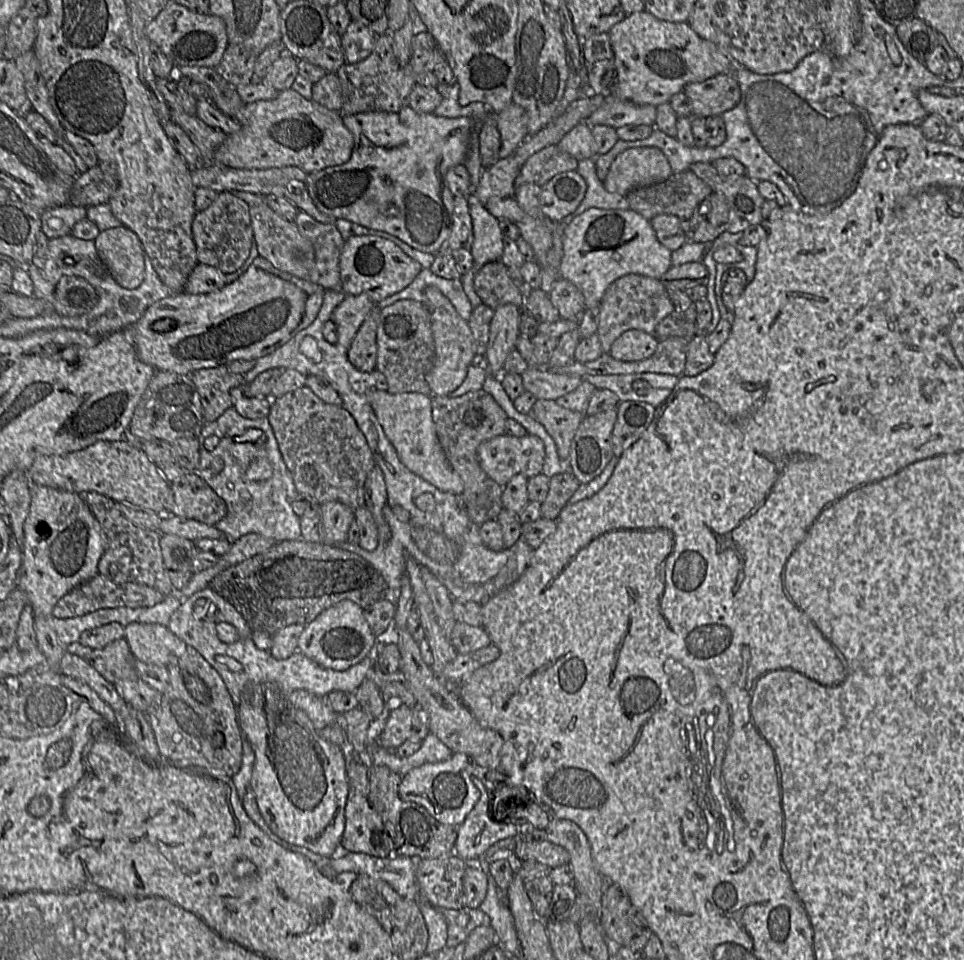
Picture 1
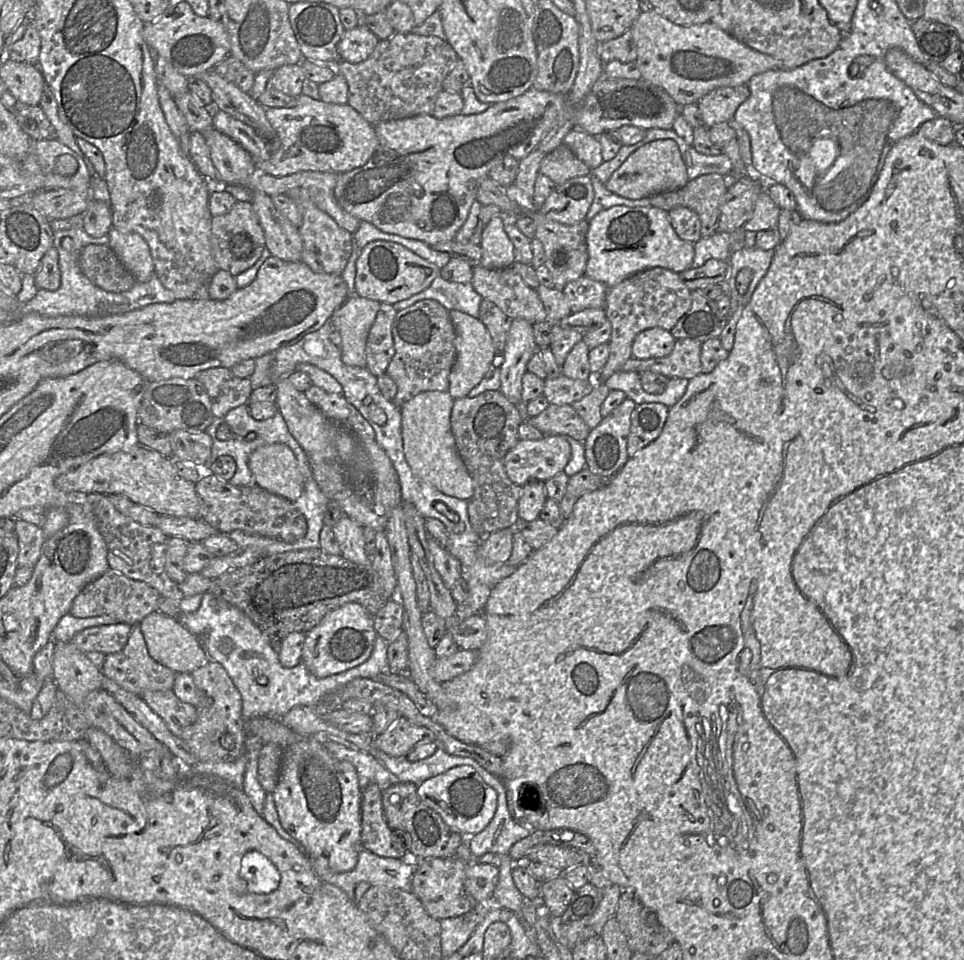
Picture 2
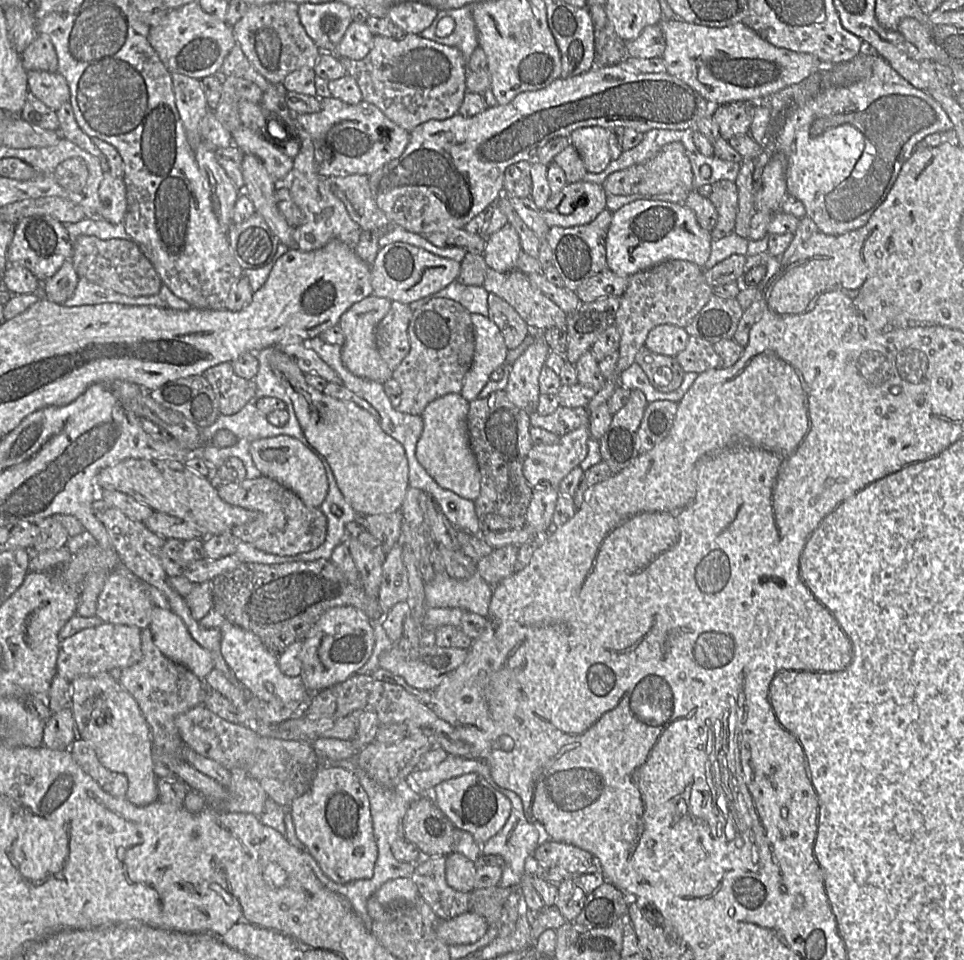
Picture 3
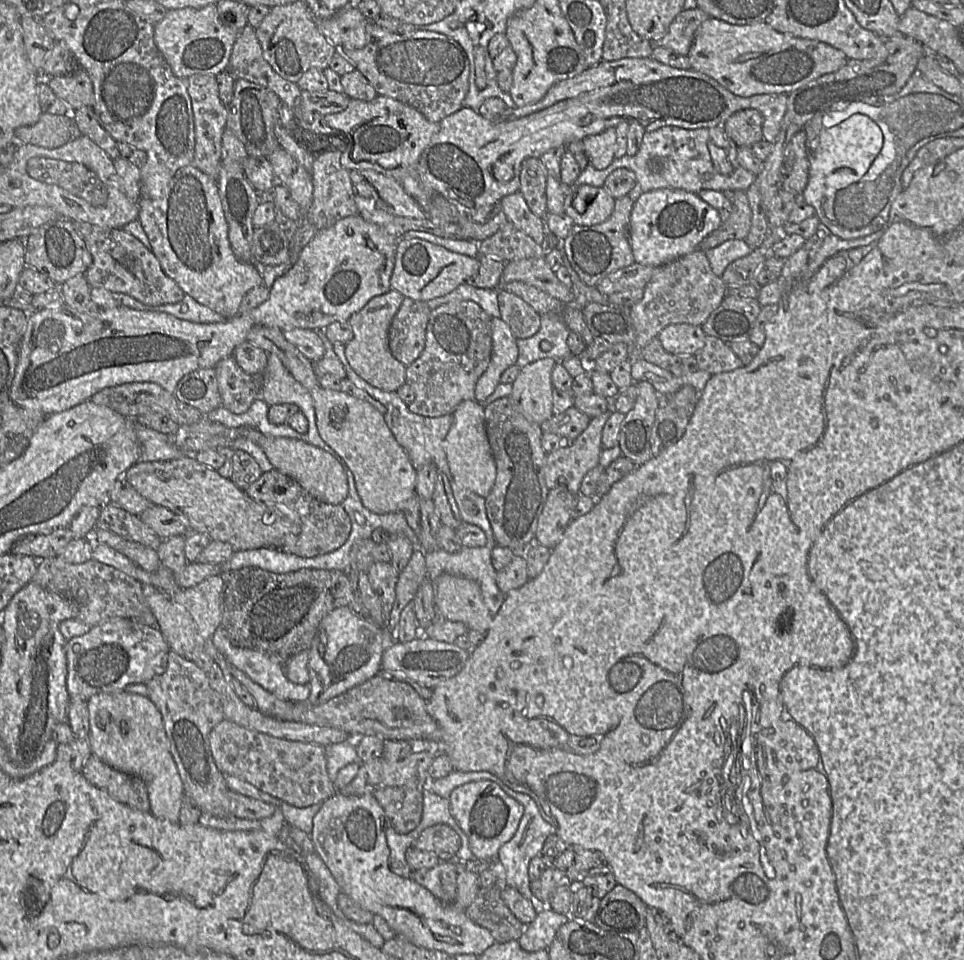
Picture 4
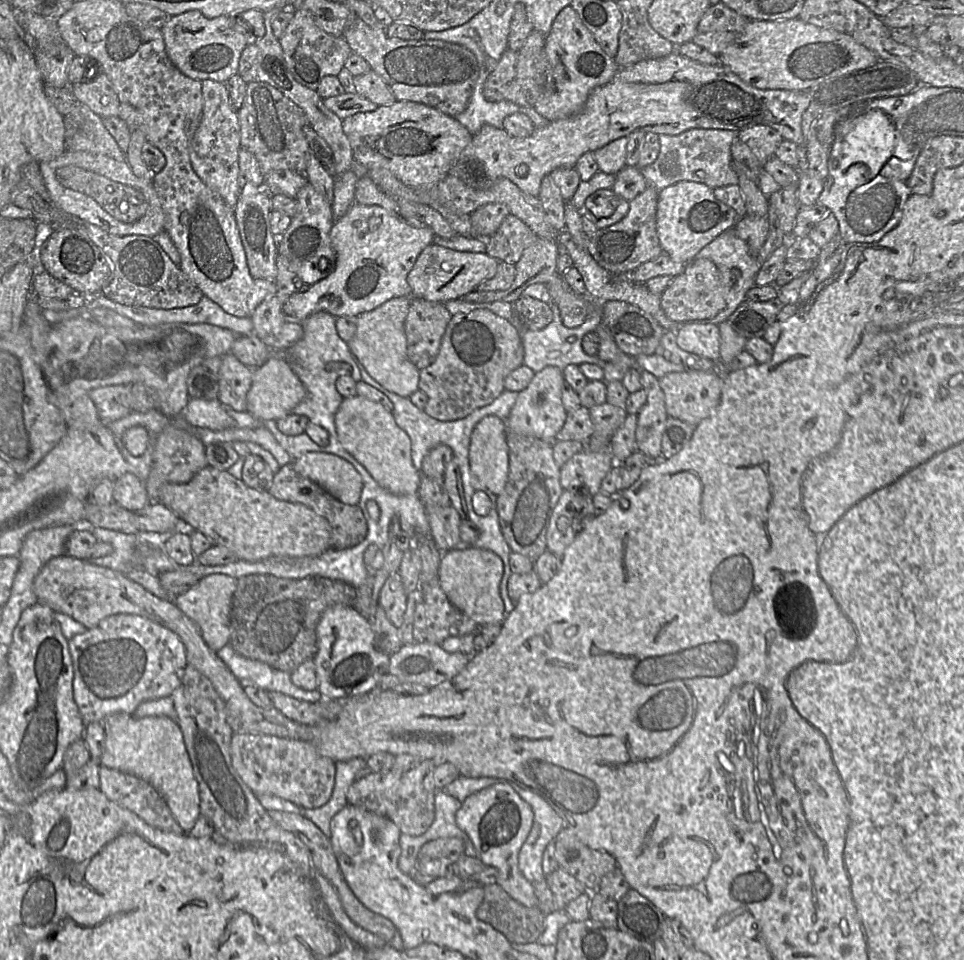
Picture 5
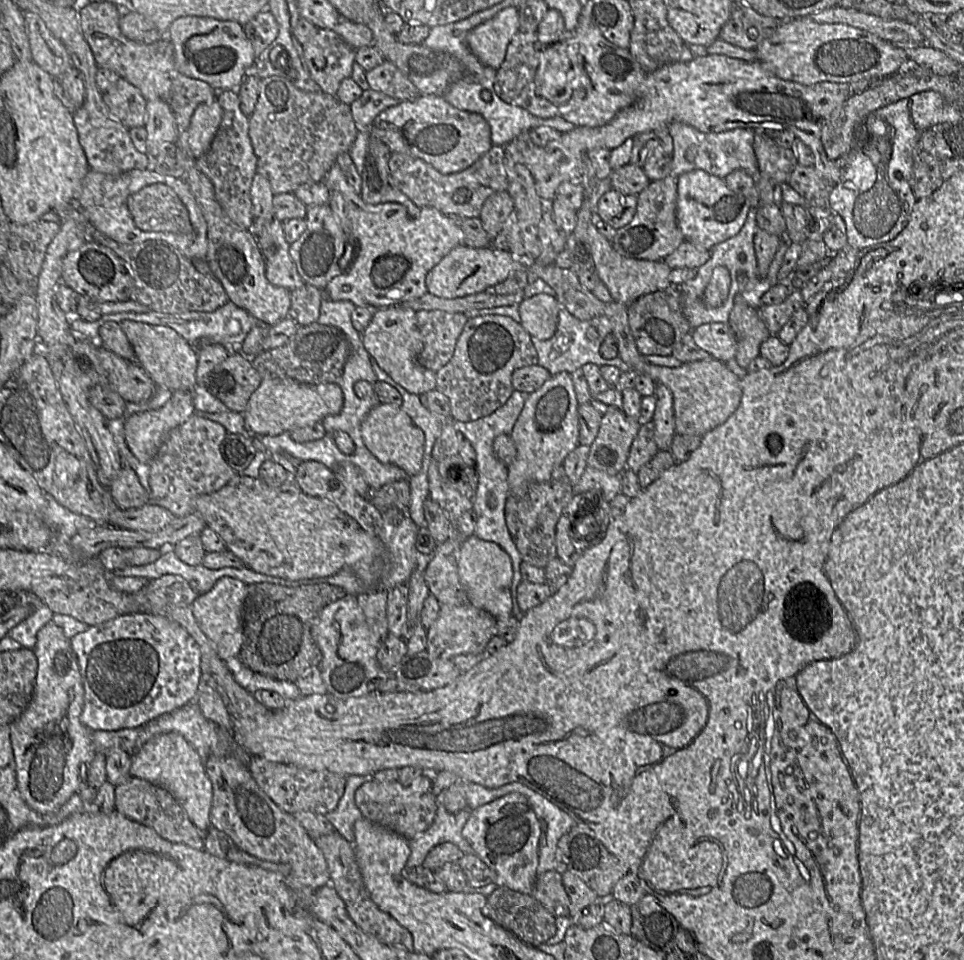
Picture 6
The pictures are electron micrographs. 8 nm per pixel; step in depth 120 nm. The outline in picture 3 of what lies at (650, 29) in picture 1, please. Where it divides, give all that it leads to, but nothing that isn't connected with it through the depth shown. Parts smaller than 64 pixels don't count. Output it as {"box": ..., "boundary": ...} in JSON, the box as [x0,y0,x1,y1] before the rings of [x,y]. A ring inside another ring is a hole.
{"box":[659,18,824,104],"boundary":[[[666,18],[659,25],[666,43],[661,56],[665,71],[688,84],[712,104],[762,100],[801,82],[824,65],[812,54],[772,45],[741,22],[710,27],[679,18]]]}

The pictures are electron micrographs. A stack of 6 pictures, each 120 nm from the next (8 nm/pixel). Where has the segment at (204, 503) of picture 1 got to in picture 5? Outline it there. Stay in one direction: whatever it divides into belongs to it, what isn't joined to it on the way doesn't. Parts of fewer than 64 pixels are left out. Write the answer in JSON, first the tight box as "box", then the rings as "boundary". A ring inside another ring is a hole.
{"box":[268,463,368,550],"boundary":[[[291,463],[281,466],[274,474],[268,492],[278,500],[303,504],[327,519],[331,526],[330,549],[340,550],[348,548],[364,540],[368,534],[368,522],[358,504],[349,505],[339,501],[317,483],[298,474],[293,469]]]}

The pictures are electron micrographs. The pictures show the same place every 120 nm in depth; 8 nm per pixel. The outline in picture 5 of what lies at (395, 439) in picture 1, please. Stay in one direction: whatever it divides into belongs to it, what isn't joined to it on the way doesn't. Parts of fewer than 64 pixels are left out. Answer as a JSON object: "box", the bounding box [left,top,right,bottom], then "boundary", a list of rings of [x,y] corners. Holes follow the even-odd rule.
{"box":[469,415,509,493],"boundary":[[[489,415],[475,426],[469,447],[469,465],[491,492],[502,493],[509,475],[505,421]]]}

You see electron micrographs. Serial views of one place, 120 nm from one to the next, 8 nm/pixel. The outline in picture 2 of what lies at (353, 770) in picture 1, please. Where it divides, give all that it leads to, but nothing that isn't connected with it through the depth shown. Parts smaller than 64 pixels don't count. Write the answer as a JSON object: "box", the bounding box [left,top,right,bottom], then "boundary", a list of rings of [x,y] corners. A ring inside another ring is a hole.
{"box":[360,784,407,859],"boundary":[[[375,784],[367,786],[361,792],[360,848],[381,857],[396,859],[401,859],[407,853],[407,850],[401,840],[394,835],[392,830],[387,825],[383,813],[381,790]]]}

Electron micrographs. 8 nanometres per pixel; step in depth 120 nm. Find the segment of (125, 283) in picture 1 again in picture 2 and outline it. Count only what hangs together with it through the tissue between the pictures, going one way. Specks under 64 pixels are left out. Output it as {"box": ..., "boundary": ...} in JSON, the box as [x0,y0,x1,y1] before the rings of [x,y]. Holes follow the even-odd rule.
{"box":[107,227,155,283],"boundary":[[[112,227],[107,233],[107,245],[114,251],[137,283],[146,283],[155,273],[147,242],[137,233],[123,232]]]}

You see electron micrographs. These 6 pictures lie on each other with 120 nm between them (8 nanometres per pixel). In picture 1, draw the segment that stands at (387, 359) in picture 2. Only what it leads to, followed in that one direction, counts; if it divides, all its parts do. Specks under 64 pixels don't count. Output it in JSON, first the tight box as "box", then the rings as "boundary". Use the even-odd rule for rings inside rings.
{"box":[346,307,380,373],"boundary":[[[373,307],[346,350],[346,356],[351,364],[362,372],[372,373],[376,370],[376,338],[380,310],[380,307]]]}

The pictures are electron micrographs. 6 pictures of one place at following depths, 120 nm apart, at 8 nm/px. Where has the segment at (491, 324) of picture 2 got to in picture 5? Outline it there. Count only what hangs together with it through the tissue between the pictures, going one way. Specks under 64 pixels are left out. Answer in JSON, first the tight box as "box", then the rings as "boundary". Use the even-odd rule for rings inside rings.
{"box":[512,295,552,331],"boundary":[[[521,295],[520,298],[512,302],[512,306],[527,331],[540,330],[552,321],[551,304],[539,299]]]}

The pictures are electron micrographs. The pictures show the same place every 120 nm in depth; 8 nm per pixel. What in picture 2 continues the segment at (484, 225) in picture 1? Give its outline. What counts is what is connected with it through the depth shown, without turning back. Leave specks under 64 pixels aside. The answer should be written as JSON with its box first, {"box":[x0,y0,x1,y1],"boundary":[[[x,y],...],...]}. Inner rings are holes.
{"box":[481,217,515,269],"boundary":[[[493,217],[482,232],[481,266],[488,269],[511,267],[515,263],[514,247],[505,231],[504,219]]]}

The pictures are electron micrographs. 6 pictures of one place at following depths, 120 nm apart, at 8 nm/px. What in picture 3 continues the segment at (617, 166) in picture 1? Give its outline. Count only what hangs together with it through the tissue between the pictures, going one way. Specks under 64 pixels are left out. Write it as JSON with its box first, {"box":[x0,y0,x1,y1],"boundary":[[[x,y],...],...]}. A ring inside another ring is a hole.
{"box":[602,142,693,195],"boundary":[[[680,142],[664,145],[660,151],[644,163],[618,170],[604,180],[602,187],[612,195],[654,195],[661,193],[691,193],[693,172],[685,148]]]}

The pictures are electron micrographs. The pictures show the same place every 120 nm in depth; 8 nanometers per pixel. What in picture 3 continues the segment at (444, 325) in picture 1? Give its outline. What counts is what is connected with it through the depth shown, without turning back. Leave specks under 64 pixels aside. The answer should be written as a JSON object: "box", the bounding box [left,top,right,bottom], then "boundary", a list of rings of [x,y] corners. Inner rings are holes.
{"box":[460,313,509,402],"boundary":[[[471,313],[471,321],[475,334],[475,353],[472,365],[463,379],[463,386],[460,395],[468,402],[476,400],[478,394],[490,381],[491,374],[506,362],[509,349],[505,345],[504,338],[498,326],[487,316]]]}

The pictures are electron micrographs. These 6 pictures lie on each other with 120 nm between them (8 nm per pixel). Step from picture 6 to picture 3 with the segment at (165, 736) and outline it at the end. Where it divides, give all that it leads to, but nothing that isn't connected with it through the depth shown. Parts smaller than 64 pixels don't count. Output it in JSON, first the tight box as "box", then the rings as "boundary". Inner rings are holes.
{"box":[70,672,158,806],"boundary":[[[108,672],[78,677],[70,685],[70,708],[78,738],[94,749],[105,768],[127,777],[128,801],[137,806],[147,806],[157,801],[158,775],[154,770],[151,732],[136,700]]]}

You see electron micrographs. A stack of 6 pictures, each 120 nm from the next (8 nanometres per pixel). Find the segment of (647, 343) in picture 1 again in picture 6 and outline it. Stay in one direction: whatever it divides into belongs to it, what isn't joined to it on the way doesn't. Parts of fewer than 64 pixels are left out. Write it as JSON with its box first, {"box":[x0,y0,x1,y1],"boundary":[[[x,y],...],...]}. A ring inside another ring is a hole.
{"box":[690,323,737,363],"boundary":[[[728,323],[702,324],[693,328],[690,334],[697,346],[708,352],[714,359],[723,363],[735,360],[737,339]]]}

